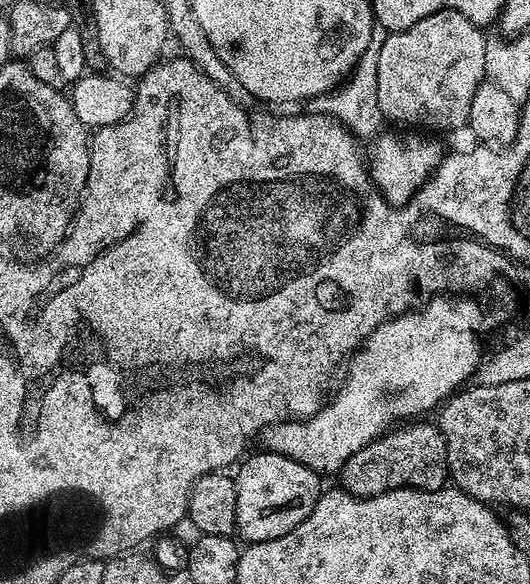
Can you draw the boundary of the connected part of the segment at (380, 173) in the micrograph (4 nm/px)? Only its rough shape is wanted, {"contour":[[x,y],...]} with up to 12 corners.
{"contour":[[381,132],[370,172],[405,206],[446,156],[435,136]]}

